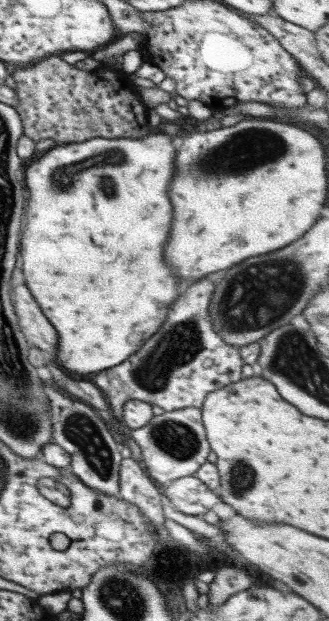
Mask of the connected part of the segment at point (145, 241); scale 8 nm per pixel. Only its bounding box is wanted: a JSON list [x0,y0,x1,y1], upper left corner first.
[19,134,179,374]

